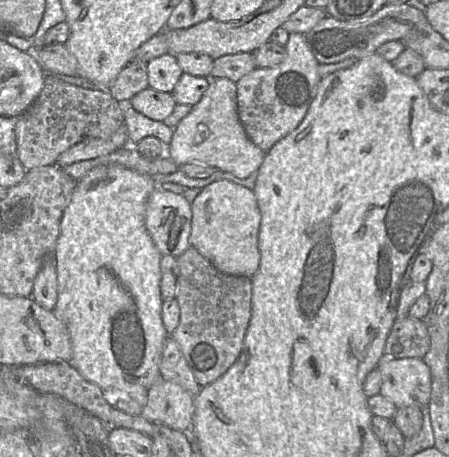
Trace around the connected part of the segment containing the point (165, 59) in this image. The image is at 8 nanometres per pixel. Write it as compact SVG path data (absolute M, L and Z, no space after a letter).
M163 54L149 61L147 66L148 85L150 88L172 93L184 73L173 54Z

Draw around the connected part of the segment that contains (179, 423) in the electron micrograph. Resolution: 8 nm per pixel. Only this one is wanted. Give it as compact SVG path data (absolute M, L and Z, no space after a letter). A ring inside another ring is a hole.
M161 378L148 391L148 400L140 416L148 421L166 425L186 433L192 427L195 398L179 385Z

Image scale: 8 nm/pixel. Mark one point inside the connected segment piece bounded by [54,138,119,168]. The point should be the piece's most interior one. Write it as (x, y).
(90, 148)

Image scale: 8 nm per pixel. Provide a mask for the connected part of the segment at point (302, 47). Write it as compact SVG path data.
M289 33L286 58L282 63L271 68L255 68L243 76L237 84L237 109L239 119L246 134L265 153L280 139L293 131L305 117L313 101L322 76L318 73L319 62L302 33Z

